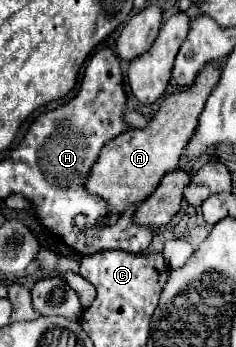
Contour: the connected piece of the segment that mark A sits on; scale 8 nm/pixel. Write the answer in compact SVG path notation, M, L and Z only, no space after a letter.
M208 64L208 68L204 68L204 72L198 72L192 88L174 92L164 98L164 102L160 104L160 110L148 122L146 128L130 128L130 130L122 132L120 136L112 138L108 144L104 144L104 148L84 184L84 190L88 194L100 196L102 200L106 200L106 204L110 208L108 216L98 222L100 226L114 224L118 220L118 216L122 216L124 210L128 210L130 206L142 204L148 198L148 194L154 192L156 184L160 184L164 172L178 168L182 150L188 144L188 140L198 124L198 116L200 116L212 88L218 84L218 78L220 78L220 64Z

